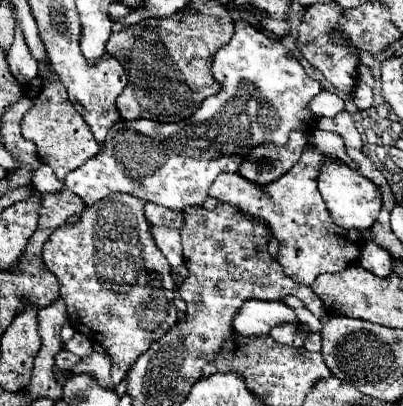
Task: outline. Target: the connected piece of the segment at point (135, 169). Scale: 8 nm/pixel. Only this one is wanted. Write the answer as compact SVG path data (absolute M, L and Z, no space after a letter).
M234 21L234 37L228 45L216 51L212 61L214 79L222 85L222 91L214 97L208 97L200 109L180 123L160 123L152 119L136 119L114 123L106 135L106 141L98 155L70 171L64 179L64 185L84 199L86 205L100 201L110 193L130 193L142 201L152 201L170 209L186 209L190 205L202 205L208 197L212 179L220 173L236 173L246 161L252 147L274 143L286 145L290 131L314 131L318 117L310 111L308 103L322 91L316 79L310 79L304 67L288 55L282 43L266 37L262 31L256 31L246 21Z

